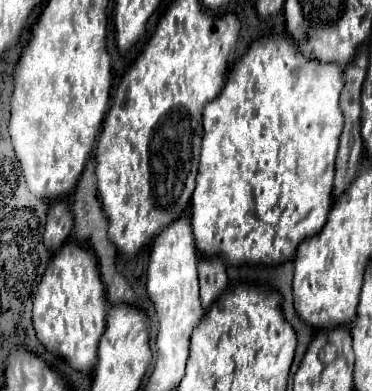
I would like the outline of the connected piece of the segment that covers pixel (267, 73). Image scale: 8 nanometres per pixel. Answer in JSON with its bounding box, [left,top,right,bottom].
[190,30,344,264]

